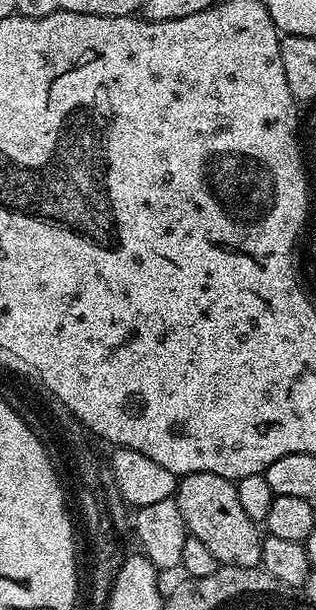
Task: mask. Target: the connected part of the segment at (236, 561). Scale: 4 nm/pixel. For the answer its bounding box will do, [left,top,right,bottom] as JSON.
[174,473,262,567]

